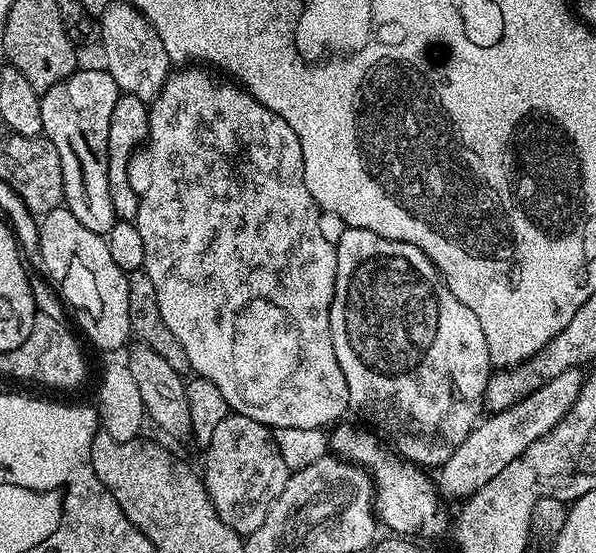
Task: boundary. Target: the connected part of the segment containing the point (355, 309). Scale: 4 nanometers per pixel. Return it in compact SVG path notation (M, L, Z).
M343 227L341 231L342 233L336 236L336 282L330 307L330 333L332 346L336 350L336 362L340 362L340 370L344 370L344 382L348 382L348 394L353 411L358 411L367 420L367 425L375 424L370 426L377 429L383 437L391 436L395 444L393 447L402 459L426 470L437 469L444 462L448 462L456 446L460 446L460 442L468 438L468 434L480 419L478 411L484 408L486 387L490 385L492 375L492 361L488 350L488 338L484 338L484 330L480 327L480 318L476 318L476 314L472 314L472 310L468 310L468 306L464 306L464 302L460 302L460 298L456 298L456 294L448 290L438 267L416 246L408 242L389 240L363 228Z

